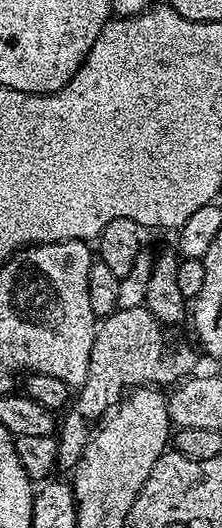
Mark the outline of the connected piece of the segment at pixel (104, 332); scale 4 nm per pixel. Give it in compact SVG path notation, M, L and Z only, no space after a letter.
M144 305L116 308L98 324L97 334L91 343L91 363L87 363L87 379L64 410L65 421L63 417L55 434L58 470L71 471L76 467L97 426L130 391L138 387L173 387L194 372L193 364L198 357L194 346L181 345L176 349L169 345L165 333L155 315L151 315Z

